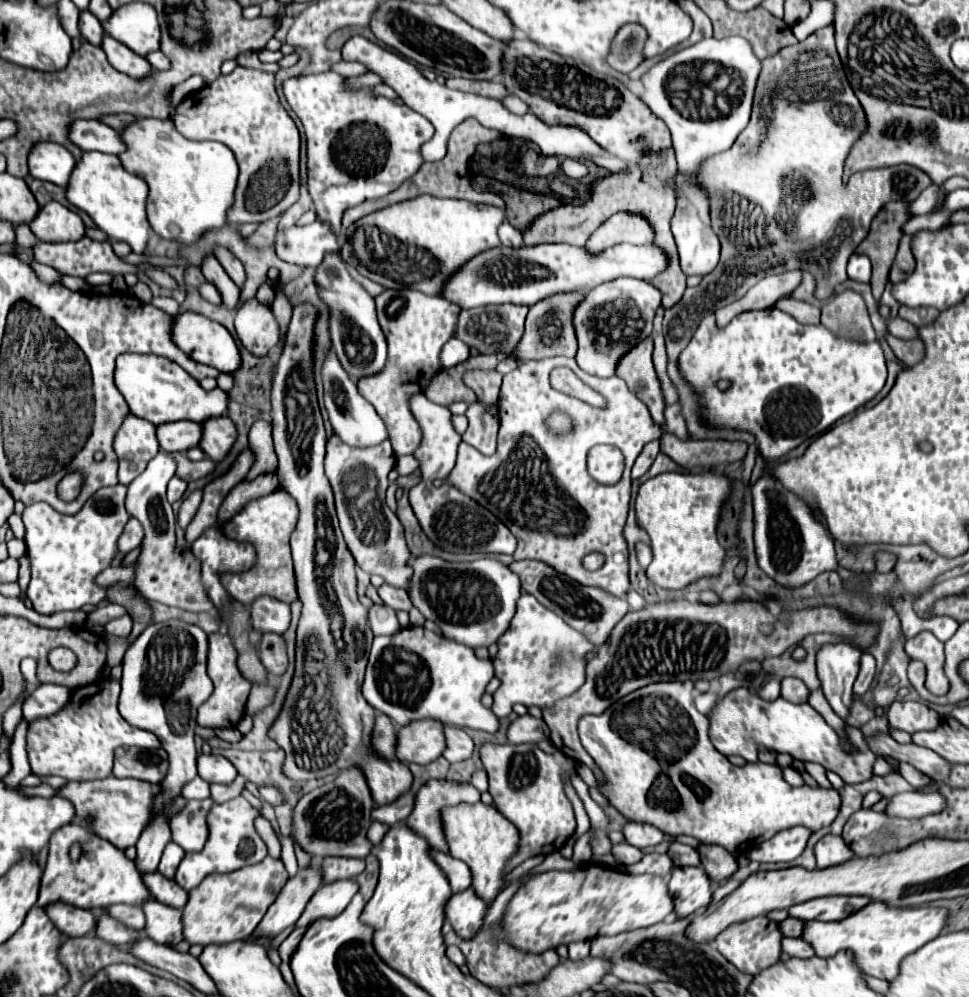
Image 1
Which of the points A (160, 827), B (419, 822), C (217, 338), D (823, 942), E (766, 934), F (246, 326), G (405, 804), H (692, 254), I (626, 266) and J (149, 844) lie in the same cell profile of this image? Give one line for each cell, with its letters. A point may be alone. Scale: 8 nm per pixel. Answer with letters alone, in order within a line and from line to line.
A J
B
C
D
E
F
G
H
I

